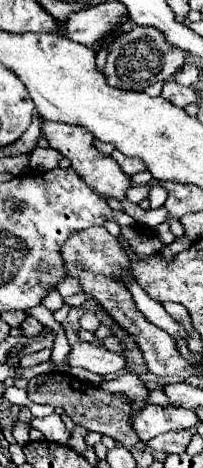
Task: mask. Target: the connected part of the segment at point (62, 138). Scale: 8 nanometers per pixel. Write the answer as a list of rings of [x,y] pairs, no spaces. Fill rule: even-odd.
[[[43,121],[43,137],[49,141],[49,145],[57,151],[63,153],[63,157],[67,157],[71,161],[71,167],[81,175],[81,179],[85,183],[89,183],[89,187],[107,199],[117,199],[123,201],[127,199],[127,189],[133,185],[131,177],[125,175],[121,171],[121,167],[115,163],[115,159],[101,155],[93,143],[89,139],[93,139],[93,135],[89,135],[89,131],[81,131],[81,127],[69,127],[65,123],[45,123]]]

